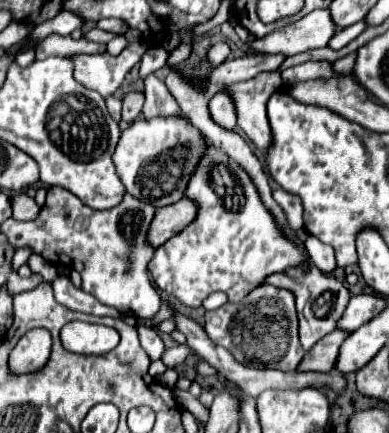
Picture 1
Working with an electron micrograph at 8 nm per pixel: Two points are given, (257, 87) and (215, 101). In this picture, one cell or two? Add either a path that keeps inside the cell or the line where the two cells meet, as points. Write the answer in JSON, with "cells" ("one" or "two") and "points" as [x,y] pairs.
{"cells":"two","points":[[224,91],[225,93],[228,93],[230,95],[231,101],[234,101],[234,108],[238,128]]}

